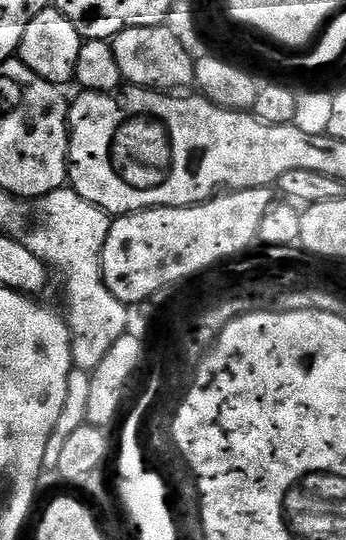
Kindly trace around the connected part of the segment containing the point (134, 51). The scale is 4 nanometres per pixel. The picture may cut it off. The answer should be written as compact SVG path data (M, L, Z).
M167 25L133 27L121 31L113 39L119 76L135 87L154 87L160 91L175 91L178 85L191 85L195 80L195 61L184 40Z

